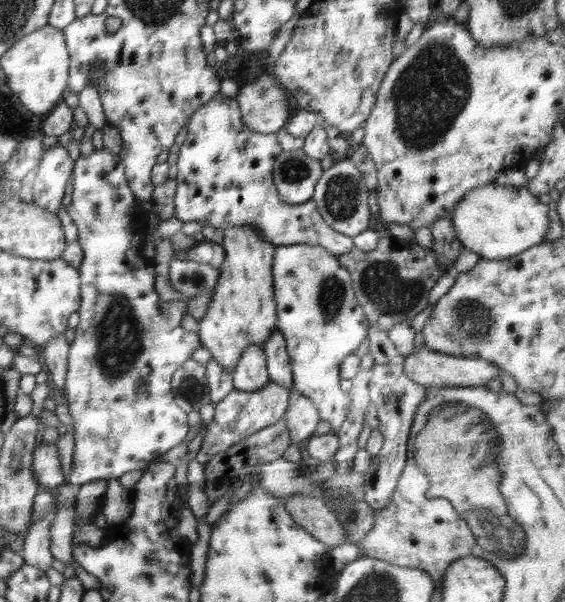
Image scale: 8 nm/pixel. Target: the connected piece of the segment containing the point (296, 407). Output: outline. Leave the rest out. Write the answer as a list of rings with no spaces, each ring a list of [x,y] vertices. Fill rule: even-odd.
[[[292,389],[289,395],[289,406],[282,419],[287,425],[292,442],[297,444],[313,436],[320,421],[320,414],[310,398]]]

